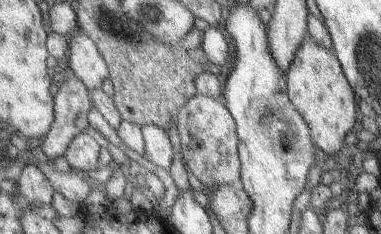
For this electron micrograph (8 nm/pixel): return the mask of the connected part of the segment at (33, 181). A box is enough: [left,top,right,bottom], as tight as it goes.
[16,165,54,210]

